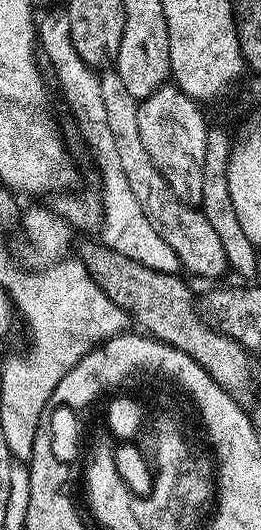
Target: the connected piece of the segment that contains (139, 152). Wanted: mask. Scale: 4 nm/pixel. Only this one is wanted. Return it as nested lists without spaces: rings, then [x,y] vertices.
[[[116,71],[102,72],[100,78],[99,88],[103,95],[103,104],[107,106],[107,123],[111,127],[111,135],[115,139],[115,153],[119,155],[123,175],[127,175],[127,184],[131,186],[131,192],[134,193],[135,199],[139,199],[139,207],[143,207],[143,215],[147,215],[151,227],[155,227],[155,231],[159,231],[159,235],[163,235],[164,241],[175,250],[175,255],[179,255],[179,263],[186,274],[194,273],[197,277],[221,277],[224,273],[228,274],[230,272],[229,260],[223,251],[223,243],[220,242],[215,227],[211,227],[211,223],[207,223],[200,208],[180,201],[171,191],[167,179],[163,179],[163,175],[159,175],[159,167],[155,167],[155,163],[151,163],[151,155],[147,155],[147,147],[143,144],[142,137],[139,136],[139,111],[137,110],[139,102],[135,99],[135,95],[131,95],[127,91],[123,79],[119,79]]]

